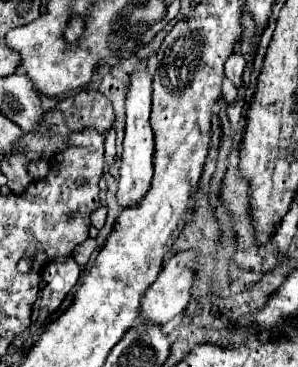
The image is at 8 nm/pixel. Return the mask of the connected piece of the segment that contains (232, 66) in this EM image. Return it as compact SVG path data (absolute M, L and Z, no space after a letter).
M234 54L230 56L230 60L226 62L226 78L236 86L236 88L244 88L244 80L242 80L242 74L244 74L244 68L246 68L246 60L242 58L242 54Z

